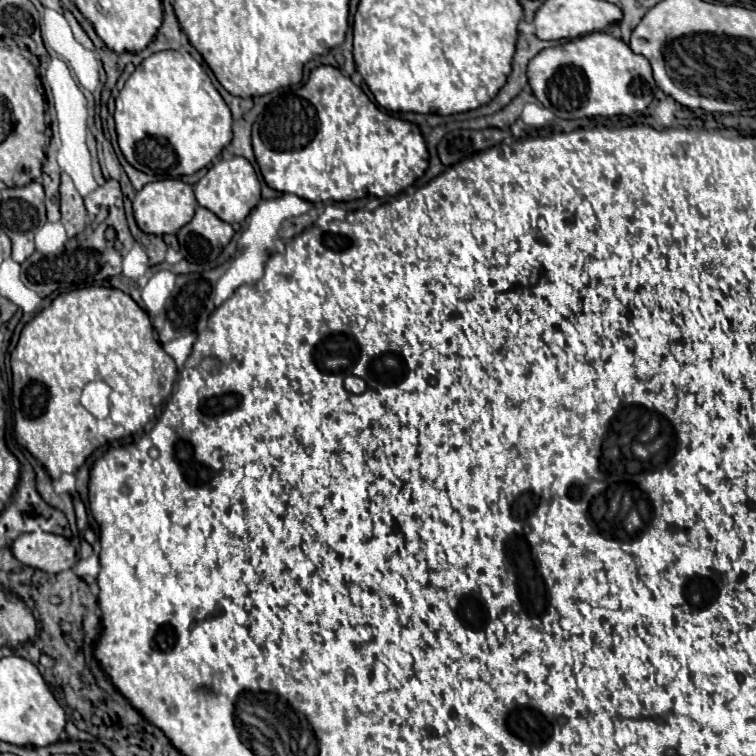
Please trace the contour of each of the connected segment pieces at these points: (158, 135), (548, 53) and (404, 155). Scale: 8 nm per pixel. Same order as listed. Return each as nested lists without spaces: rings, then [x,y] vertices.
[[[162,50],[146,60],[132,72],[126,80],[120,96],[116,98],[116,134],[118,144],[126,160],[156,178],[178,178],[184,174],[194,174],[216,160],[222,148],[232,140],[232,114],[220,92],[214,88],[206,70],[182,50]]]
[[[604,32],[584,34],[558,46],[544,48],[528,64],[528,82],[534,96],[558,118],[618,116],[644,110],[656,90],[650,62],[634,54],[628,44]]]
[[[334,66],[314,68],[304,86],[274,92],[270,104],[254,122],[252,146],[260,172],[270,188],[296,194],[312,204],[328,200],[350,202],[368,194],[376,194],[378,198],[396,196],[412,186],[428,168],[428,148],[420,128],[380,110],[360,86]]]

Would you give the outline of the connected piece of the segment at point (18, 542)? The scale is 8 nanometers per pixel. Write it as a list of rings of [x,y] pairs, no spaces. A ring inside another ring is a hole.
[[[50,532],[20,534],[12,542],[10,550],[22,564],[44,570],[48,574],[70,570],[78,562],[78,554],[72,544],[64,536]]]

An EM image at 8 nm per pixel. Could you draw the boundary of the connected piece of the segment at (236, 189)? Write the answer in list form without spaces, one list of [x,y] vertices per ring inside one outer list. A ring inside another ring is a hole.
[[[234,156],[230,160],[218,160],[204,178],[198,180],[198,184],[194,186],[194,194],[200,206],[208,208],[210,212],[216,212],[216,216],[220,216],[220,220],[228,220],[232,222],[242,222],[250,208],[258,204],[260,200],[260,180],[256,176],[256,170],[252,168],[252,164],[242,158],[242,156]]]

